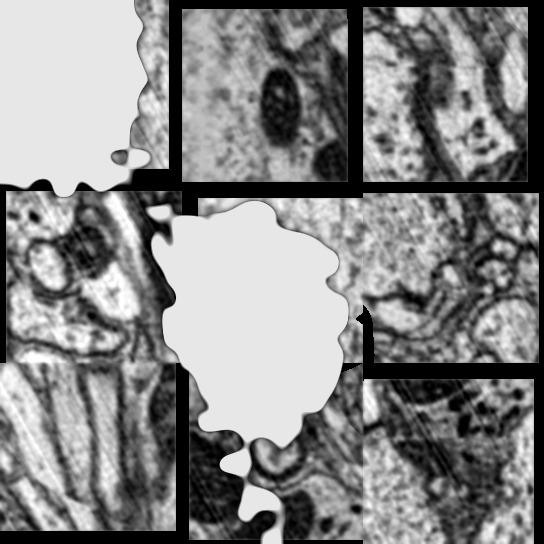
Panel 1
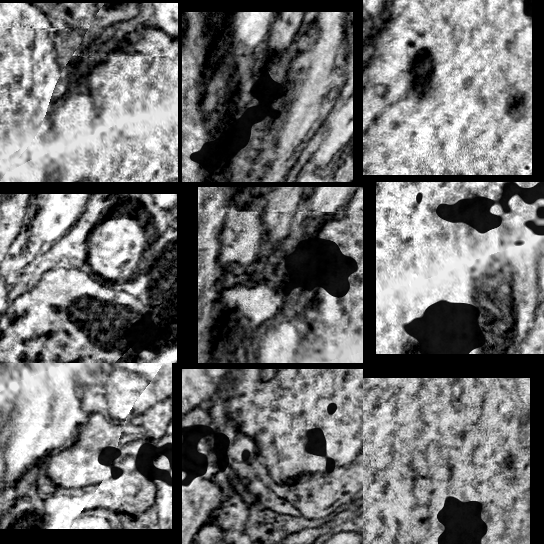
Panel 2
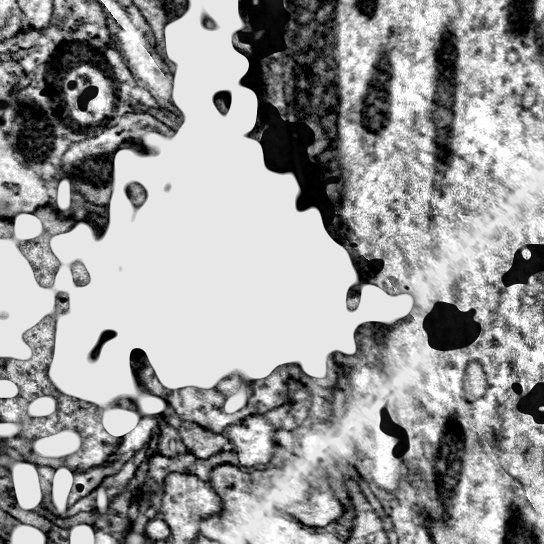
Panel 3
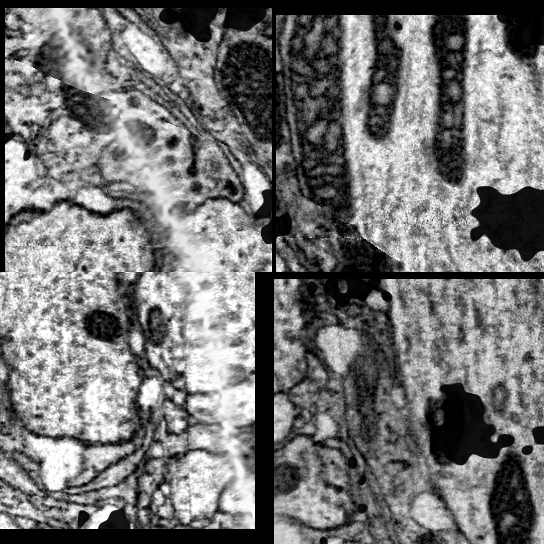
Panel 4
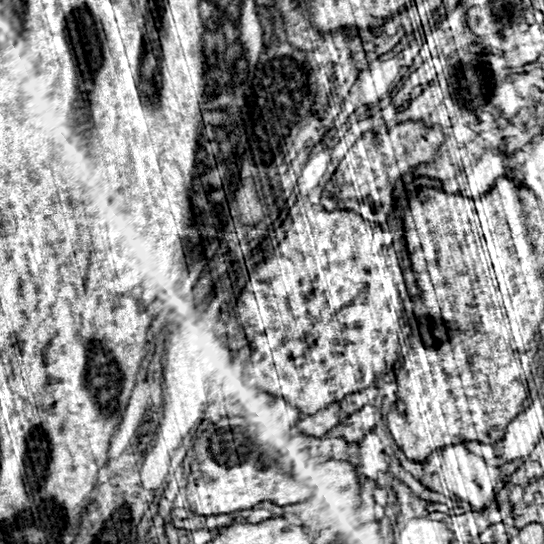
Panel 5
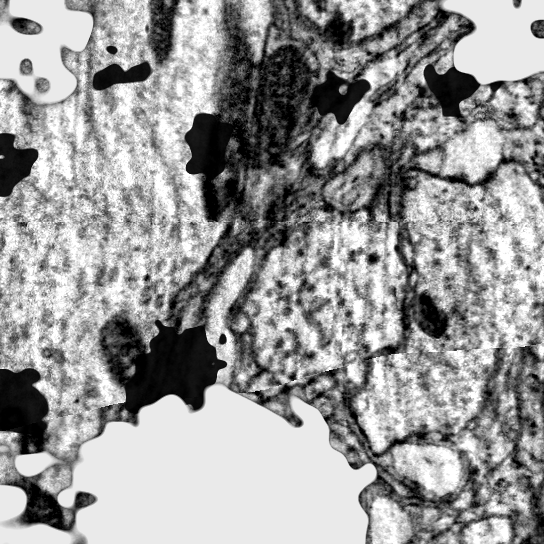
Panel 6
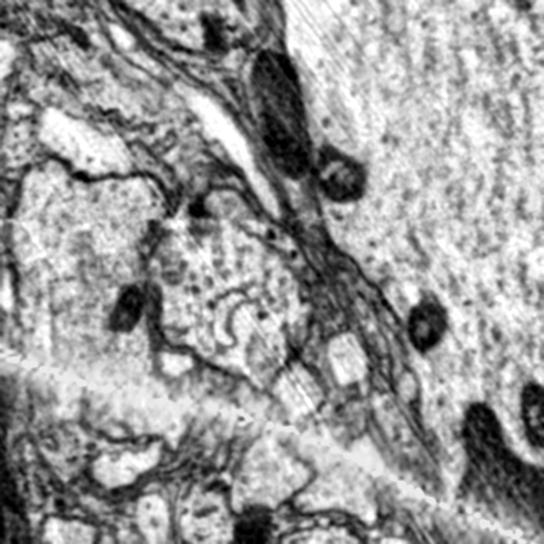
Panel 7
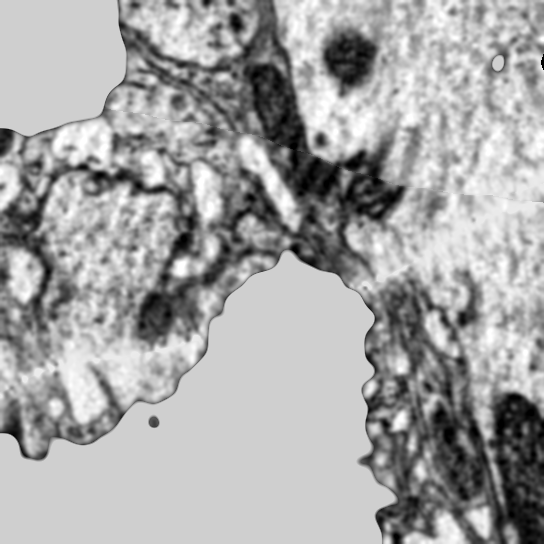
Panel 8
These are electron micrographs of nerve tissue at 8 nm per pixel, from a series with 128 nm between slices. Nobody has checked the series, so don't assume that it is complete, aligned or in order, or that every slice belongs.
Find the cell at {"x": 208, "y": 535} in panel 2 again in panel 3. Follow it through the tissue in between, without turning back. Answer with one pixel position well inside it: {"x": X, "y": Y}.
{"x": 156, "y": 530}

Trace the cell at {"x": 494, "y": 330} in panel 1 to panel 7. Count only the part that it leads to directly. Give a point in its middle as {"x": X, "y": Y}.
{"x": 268, "y": 476}

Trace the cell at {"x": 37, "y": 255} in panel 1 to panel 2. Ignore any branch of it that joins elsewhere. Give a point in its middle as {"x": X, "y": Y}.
{"x": 124, "y": 391}

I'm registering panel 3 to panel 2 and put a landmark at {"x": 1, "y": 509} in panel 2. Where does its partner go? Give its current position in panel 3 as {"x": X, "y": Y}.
{"x": 369, "y": 543}

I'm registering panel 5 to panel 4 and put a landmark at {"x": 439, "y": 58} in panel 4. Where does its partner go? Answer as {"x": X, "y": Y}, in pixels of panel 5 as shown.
{"x": 96, "y": 68}

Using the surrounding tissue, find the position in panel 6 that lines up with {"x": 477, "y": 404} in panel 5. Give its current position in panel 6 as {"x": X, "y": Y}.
{"x": 454, "y": 396}

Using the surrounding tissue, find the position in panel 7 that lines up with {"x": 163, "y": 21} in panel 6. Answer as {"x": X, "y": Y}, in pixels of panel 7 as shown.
{"x": 385, "y": 18}

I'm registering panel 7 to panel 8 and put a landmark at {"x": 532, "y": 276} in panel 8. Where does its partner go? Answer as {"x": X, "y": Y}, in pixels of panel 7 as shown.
{"x": 495, "y": 272}

